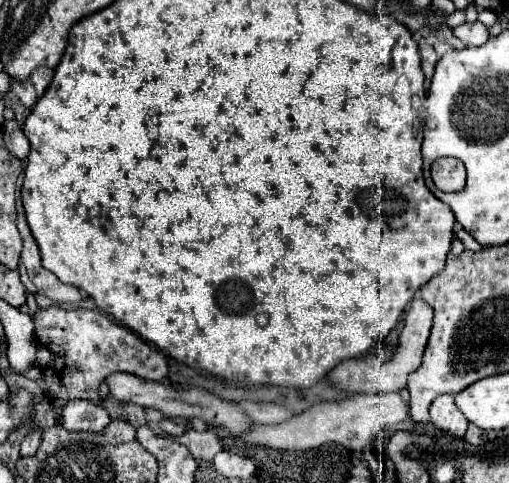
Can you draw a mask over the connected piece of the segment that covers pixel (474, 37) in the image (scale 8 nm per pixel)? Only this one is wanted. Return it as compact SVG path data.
M473 21L473 23L463 23L459 27L455 27L455 35L465 43L465 45L483 45L487 43L489 39L489 33L487 33L487 27L479 21Z

